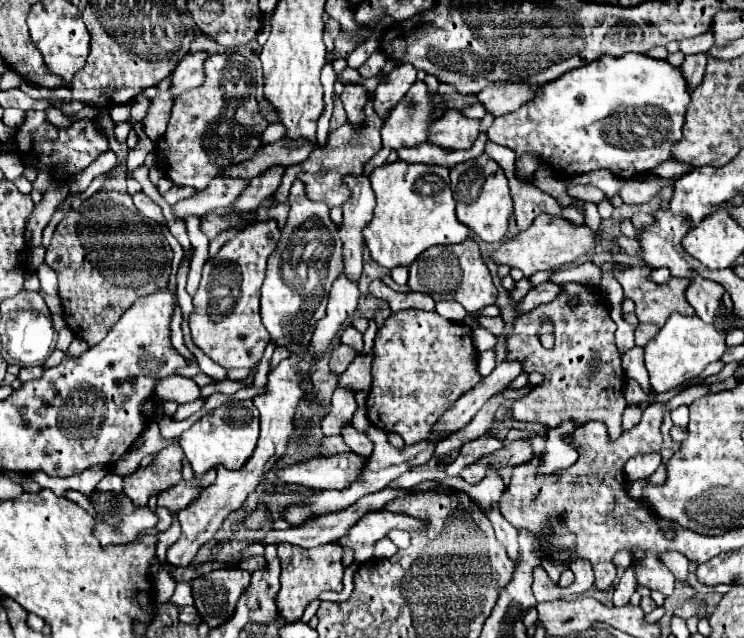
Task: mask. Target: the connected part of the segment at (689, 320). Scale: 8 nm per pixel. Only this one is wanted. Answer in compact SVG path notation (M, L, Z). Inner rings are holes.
M674 313L668 317L666 325L658 331L658 335L644 347L644 361L646 361L646 369L650 373L650 385L654 391L664 393L668 389L674 389L684 381L698 377L708 363L722 359L726 351L726 333L718 329L722 323L722 317L716 315L714 323L716 325L708 325L698 315L686 317L686 315Z

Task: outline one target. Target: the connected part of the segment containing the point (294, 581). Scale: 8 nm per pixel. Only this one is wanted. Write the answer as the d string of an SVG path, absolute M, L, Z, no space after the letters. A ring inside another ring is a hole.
M290 543L278 545L278 559L282 563L282 575L280 575L280 593L276 597L276 605L280 609L280 615L286 621L298 621L306 609L306 605L316 599L324 591L342 591L342 547L338 543L326 543L318 545L316 549L298 549Z

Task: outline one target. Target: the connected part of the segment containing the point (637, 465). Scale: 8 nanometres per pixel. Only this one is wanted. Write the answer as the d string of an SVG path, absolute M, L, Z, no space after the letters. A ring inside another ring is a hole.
M652 453L652 455L636 455L632 457L626 467L624 467L624 473L628 479L636 481L636 479L646 479L650 477L662 463L662 457L658 453Z

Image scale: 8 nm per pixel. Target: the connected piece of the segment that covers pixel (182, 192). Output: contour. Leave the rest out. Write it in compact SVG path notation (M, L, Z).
M172 185L172 189L164 195L164 199L166 199L170 205L176 205L178 201L190 199L190 197L196 197L196 195L198 195L198 191L196 191L194 187L176 187L176 185Z

